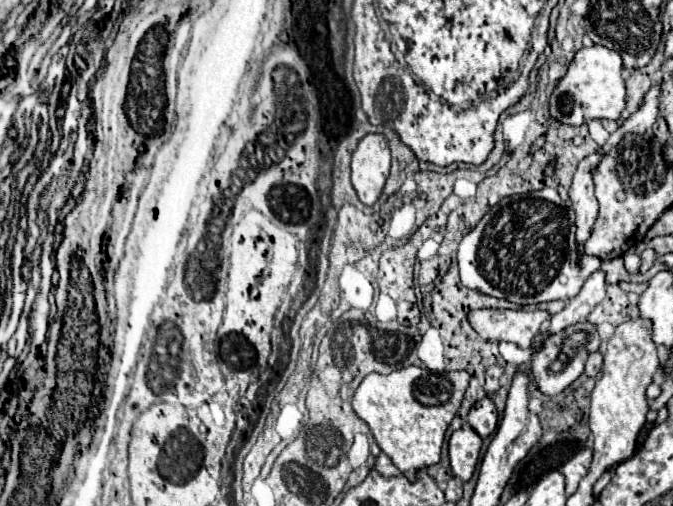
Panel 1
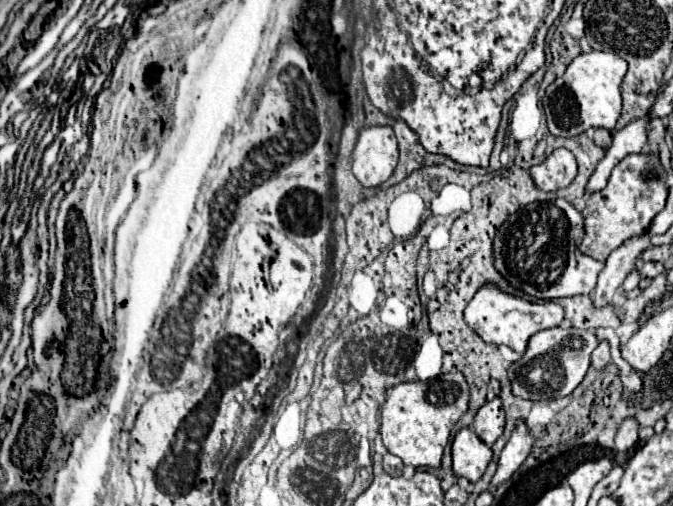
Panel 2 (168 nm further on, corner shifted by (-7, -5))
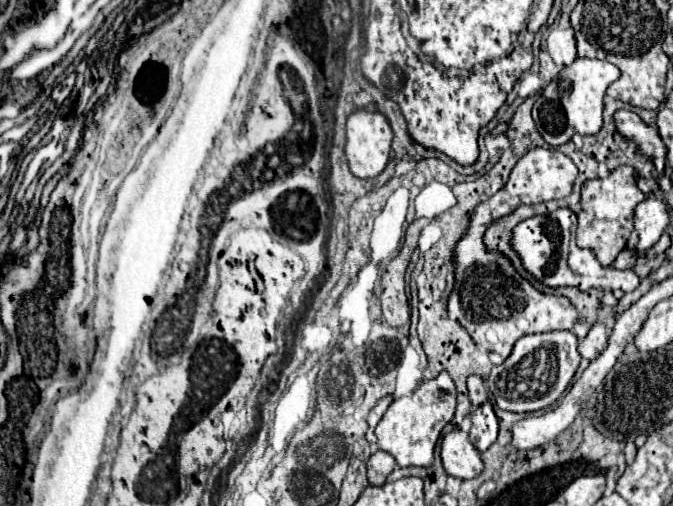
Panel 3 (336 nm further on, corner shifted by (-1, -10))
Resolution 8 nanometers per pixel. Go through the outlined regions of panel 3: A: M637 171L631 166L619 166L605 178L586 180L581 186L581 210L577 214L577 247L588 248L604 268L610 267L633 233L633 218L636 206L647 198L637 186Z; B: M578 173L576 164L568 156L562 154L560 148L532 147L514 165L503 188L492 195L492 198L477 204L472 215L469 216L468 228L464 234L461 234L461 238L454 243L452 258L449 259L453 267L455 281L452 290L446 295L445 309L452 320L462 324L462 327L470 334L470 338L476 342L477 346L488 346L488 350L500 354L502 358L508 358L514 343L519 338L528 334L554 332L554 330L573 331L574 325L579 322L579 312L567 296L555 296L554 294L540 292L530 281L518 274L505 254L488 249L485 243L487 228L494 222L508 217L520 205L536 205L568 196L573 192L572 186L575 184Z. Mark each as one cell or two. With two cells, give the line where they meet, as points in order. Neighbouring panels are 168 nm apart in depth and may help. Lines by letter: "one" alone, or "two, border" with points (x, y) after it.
A: one
B: one

